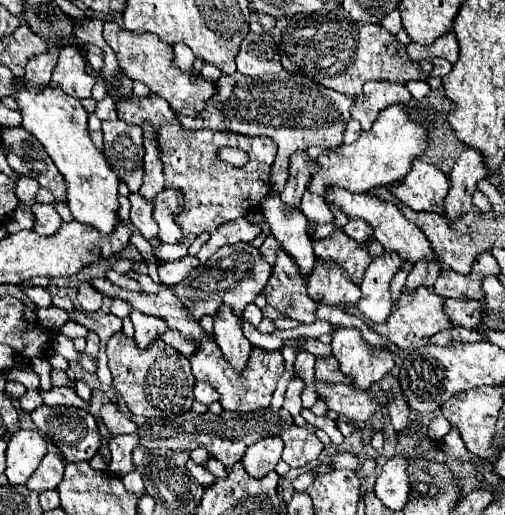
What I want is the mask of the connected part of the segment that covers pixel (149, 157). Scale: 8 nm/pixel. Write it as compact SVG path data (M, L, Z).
M150 124L142 126L142 134L144 134L144 148L146 148L146 156L144 156L144 184L140 188L140 194L144 194L144 198L154 198L162 188L164 188L164 174L162 174L162 160L160 160L160 148L158 138L154 138L154 128Z

